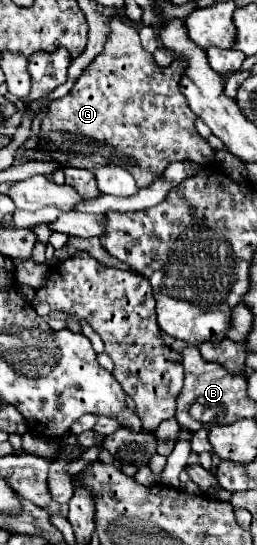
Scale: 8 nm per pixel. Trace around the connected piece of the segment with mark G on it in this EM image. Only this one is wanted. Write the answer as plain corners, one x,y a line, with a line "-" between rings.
109,18
109,28
111,30
107,34
103,52
83,70
67,96
49,104
49,114
41,124
41,138
47,140
49,132
59,130
113,146
117,152
135,158
137,164
129,172
135,176
139,188
149,186
153,182
153,176
161,174
171,162
191,160
197,164
211,164
215,152
209,142
197,134
193,126
197,116
193,114
193,110
189,110
189,104
181,94
179,80
185,72
185,60
173,60
167,68
161,68
157,66
153,54
145,52
145,48
141,46
139,32
133,30
133,26
127,26
119,18

